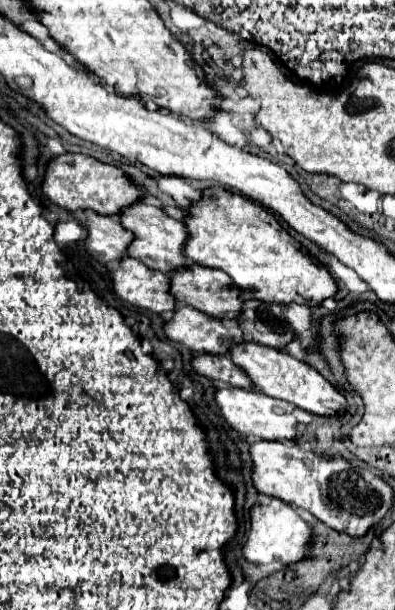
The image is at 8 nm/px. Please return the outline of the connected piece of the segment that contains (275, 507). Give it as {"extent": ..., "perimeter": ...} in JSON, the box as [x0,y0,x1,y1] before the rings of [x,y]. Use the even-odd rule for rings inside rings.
{"extent":[243,497,311,565],"perimeter":[[[271,497],[269,505],[253,505],[249,515],[251,515],[251,531],[249,531],[249,541],[243,547],[243,557],[249,563],[265,565],[265,563],[281,561],[283,565],[291,565],[311,555],[309,549],[311,527],[289,503]]]}

